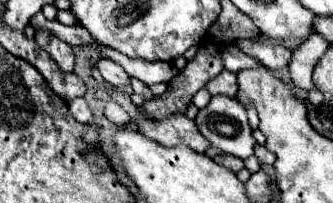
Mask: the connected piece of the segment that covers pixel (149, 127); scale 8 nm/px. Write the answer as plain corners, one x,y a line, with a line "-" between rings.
171,115
163,121
151,121
147,117
141,117
141,131
149,139
155,139
155,143
165,147
187,145
197,153
205,153
209,149
207,139
199,135
197,125
185,115

